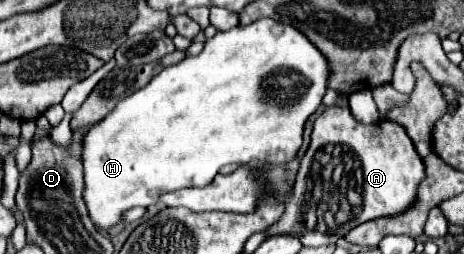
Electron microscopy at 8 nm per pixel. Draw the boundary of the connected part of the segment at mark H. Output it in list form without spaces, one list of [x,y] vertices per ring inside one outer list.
[[[261,18],[249,26],[235,26],[231,30],[217,32],[213,38],[209,38],[205,42],[203,50],[197,56],[185,58],[175,66],[163,68],[145,88],[141,88],[135,94],[121,100],[99,124],[91,126],[85,132],[85,136],[81,140],[81,146],[83,146],[81,162],[83,162],[83,170],[85,170],[85,202],[87,202],[91,220],[95,222],[97,228],[111,228],[121,220],[121,214],[125,210],[135,208],[135,206],[147,208],[147,206],[155,204],[159,200],[159,196],[165,192],[181,190],[185,186],[207,186],[215,178],[219,168],[223,168],[227,164],[247,164],[251,160],[273,162],[273,164],[289,162],[301,146],[301,134],[303,134],[305,120],[321,104],[321,98],[327,90],[327,76],[329,76],[329,66],[327,66],[327,60],[323,58],[323,54],[297,28],[293,28],[289,24],[275,22],[273,18]]]

